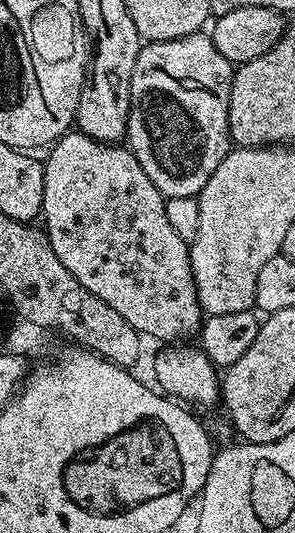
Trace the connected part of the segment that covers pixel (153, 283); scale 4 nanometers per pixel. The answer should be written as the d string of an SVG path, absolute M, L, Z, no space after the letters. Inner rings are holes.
M67 131L63 137L58 138L49 146L48 152L50 154L44 157L42 167L44 195L42 196L40 217L41 220L46 220L44 222L46 238L52 243L52 251L56 251L60 263L64 263L64 267L68 267L68 271L72 271L72 275L76 275L80 287L88 287L88 291L92 291L92 295L96 295L96 299L104 299L104 303L108 303L108 307L113 307L123 319L128 319L128 323L132 323L134 330L141 333L143 338L150 340L151 337L154 341L162 341L158 343L193 342L202 332L204 314L192 275L190 246L187 241L180 239L180 235L173 229L172 223L168 223L167 198L162 196L162 192L152 183L152 179L148 179L148 175L144 175L144 167L140 167L136 155L121 144L97 141L77 131Z

